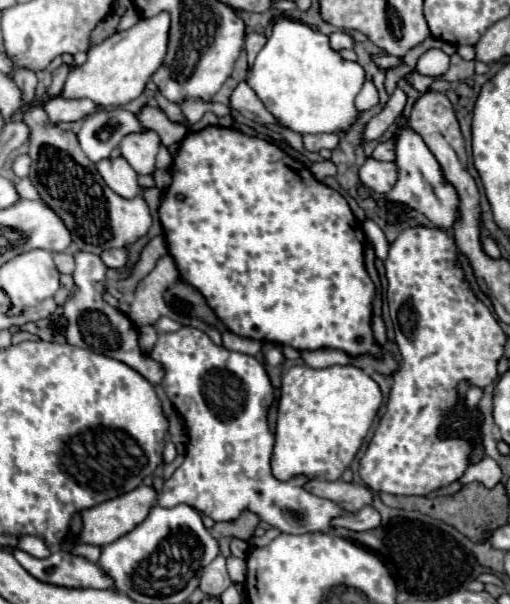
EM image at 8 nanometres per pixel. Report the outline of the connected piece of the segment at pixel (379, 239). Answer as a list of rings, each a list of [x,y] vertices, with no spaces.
[[[366,218],[364,224],[362,224],[362,228],[364,228],[364,234],[366,234],[368,244],[370,244],[370,246],[374,248],[374,252],[376,252],[376,258],[384,260],[386,254],[388,254],[388,240],[386,240],[384,232],[380,230],[380,226],[378,226],[376,222],[372,222],[370,218]]]

